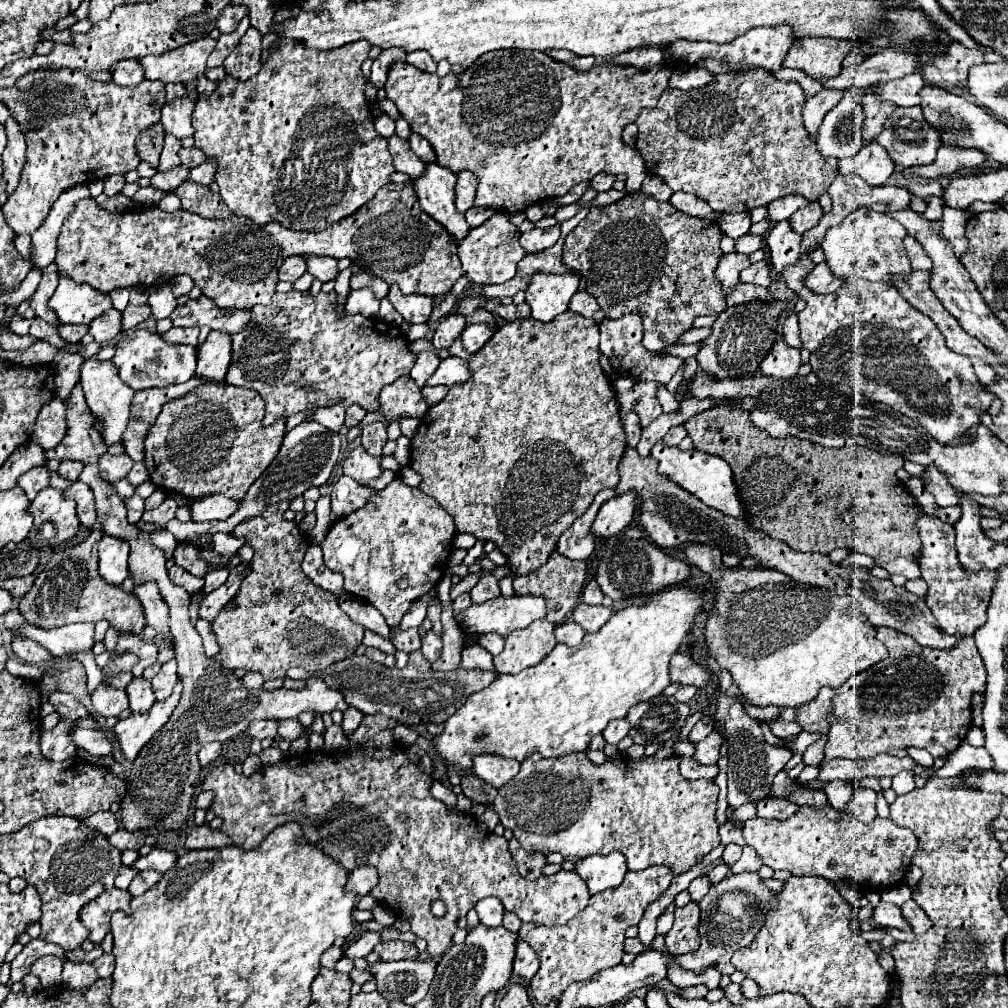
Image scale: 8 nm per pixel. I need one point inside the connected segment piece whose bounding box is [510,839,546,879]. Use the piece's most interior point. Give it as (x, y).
(530, 865)

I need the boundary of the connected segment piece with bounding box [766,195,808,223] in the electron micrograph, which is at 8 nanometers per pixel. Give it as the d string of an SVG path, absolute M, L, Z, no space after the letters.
M788 195L788 197L782 197L782 199L776 199L768 205L768 221L780 221L780 219L788 219L798 207L804 207L808 205L808 201L800 195Z

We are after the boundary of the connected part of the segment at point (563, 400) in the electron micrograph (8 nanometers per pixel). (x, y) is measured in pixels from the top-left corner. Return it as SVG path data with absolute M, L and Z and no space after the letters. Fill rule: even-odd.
M572 311L560 313L560 317L556 317L550 323L542 323L532 317L522 319L522 321L514 321L514 323L506 323L506 325L498 327L496 333L490 337L490 341L478 353L472 353L472 357L468 359L472 379L468 379L460 385L452 385L448 395L440 403L432 405L428 409L428 413L420 419L420 427L418 427L416 435L412 437L412 447L410 447L410 461L412 463L410 463L410 467L422 475L422 483L418 485L418 489L424 491L426 495L434 497L438 501L438 505L452 515L458 533L470 533L476 539L494 541L498 545L498 549L508 555L508 565L518 575L532 573L532 569L538 569L540 565L544 565L546 559L550 557L550 553L556 549L560 535L590 507L594 495L600 489L616 487L616 483L620 481L618 463L620 463L620 457L626 449L626 433L622 429L616 393L612 389L610 379L604 375L604 371L600 367L598 355L600 355L598 323L594 323L592 319L580 317Z

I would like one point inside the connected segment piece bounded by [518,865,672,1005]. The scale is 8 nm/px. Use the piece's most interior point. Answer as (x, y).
(593, 940)

